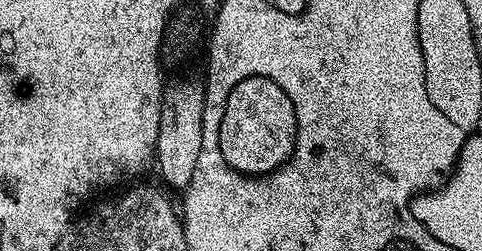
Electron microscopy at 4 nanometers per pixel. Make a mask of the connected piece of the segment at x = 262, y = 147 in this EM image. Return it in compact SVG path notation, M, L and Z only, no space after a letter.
M249 76L237 83L233 91L225 95L224 101L217 141L225 165L251 176L273 172L295 142L291 128L284 128L294 118L289 95L267 76Z

